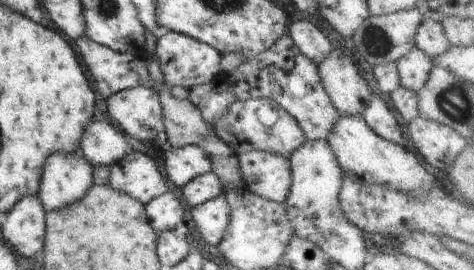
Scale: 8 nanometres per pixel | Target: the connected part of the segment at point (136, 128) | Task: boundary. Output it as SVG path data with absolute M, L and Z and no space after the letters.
M136 86L107 97L111 123L142 141L153 141L164 133L163 107L156 91Z

